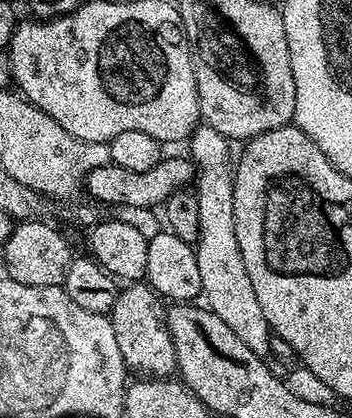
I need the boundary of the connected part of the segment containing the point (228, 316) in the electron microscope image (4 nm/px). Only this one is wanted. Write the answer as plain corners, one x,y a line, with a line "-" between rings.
200,124
190,135
189,146
189,157
196,167
196,193
200,204
200,212
198,213
200,216
200,232
196,243
196,253
200,264
201,297
206,298
205,305
208,309
216,316
220,316
220,320
224,320
224,324
228,324
228,328
232,328
232,332
236,332
236,336
240,336
240,340
244,340
244,344
248,344
248,348
252,348
252,352
256,352
256,356
266,358
269,355
272,331
264,316
264,311
260,309
260,300
256,300
256,291
252,288
252,280
248,280
248,268
244,268
244,256
240,256
240,240
236,240
235,163
232,161
232,154
230,158
231,139
226,138
220,132
216,132
216,128

